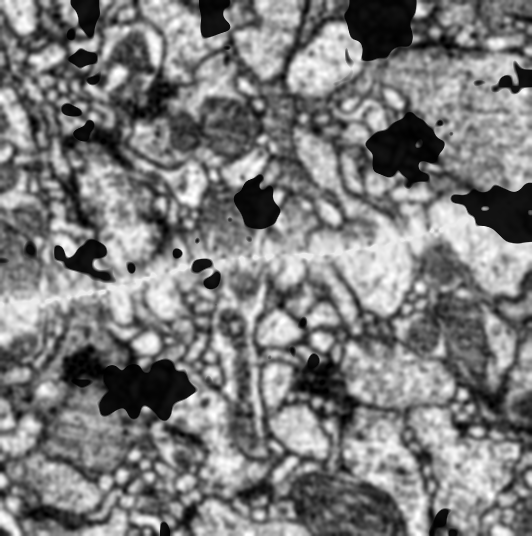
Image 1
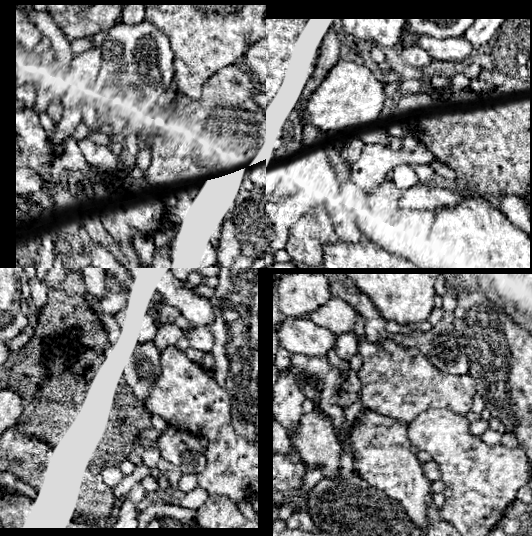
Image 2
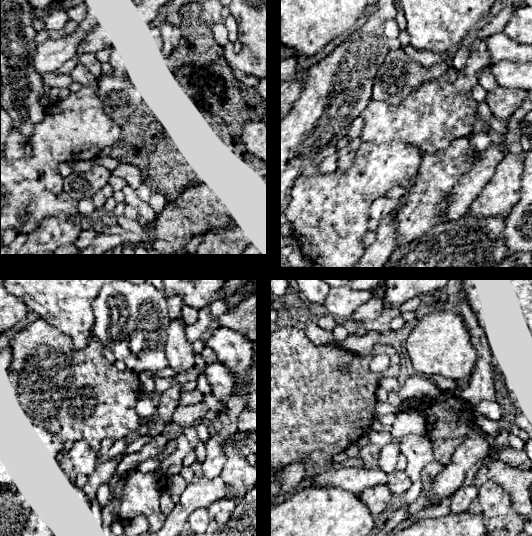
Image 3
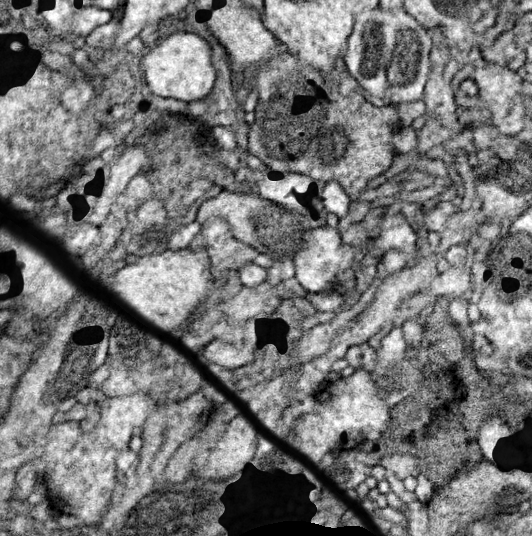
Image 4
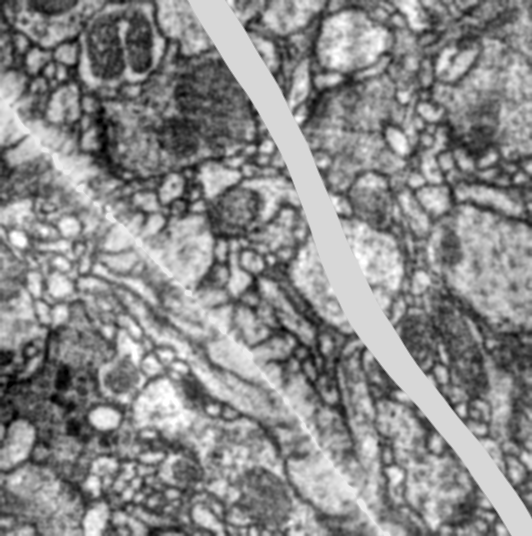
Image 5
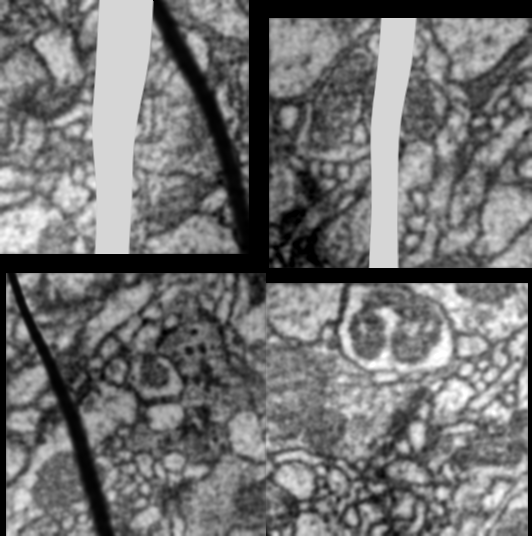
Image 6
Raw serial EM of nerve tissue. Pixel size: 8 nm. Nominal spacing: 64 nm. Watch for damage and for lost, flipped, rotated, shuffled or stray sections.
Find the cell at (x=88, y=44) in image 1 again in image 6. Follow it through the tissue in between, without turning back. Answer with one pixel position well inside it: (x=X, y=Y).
(x=450, y=400)

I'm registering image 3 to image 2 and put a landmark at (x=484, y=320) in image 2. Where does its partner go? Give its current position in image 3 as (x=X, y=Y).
(x=357, y=44)

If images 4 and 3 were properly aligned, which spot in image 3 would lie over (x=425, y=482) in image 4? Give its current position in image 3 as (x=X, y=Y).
(x=158, y=192)

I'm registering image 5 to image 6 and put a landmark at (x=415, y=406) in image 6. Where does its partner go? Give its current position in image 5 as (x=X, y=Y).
(x=94, y=119)

